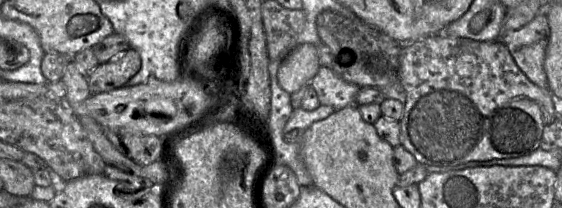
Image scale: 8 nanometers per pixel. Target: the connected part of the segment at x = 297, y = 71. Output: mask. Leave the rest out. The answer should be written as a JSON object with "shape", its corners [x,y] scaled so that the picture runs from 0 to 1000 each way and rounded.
{"shape":[[[530,216],[502,288],[493,346],[495,404],[518,457],[546,413],[569,322],[564,221]]]}

